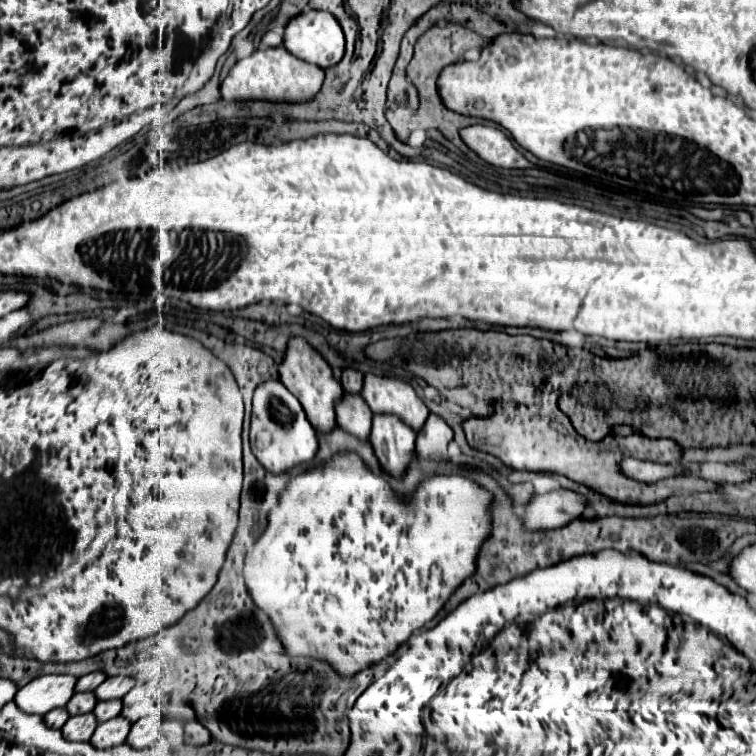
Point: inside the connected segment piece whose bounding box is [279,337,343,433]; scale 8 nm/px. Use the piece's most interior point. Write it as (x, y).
(305, 374)

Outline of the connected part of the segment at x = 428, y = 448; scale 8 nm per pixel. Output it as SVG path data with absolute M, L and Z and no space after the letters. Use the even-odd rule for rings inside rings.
M429 415L425 427L417 433L417 455L421 459L449 461L447 447L453 441L453 429L437 415Z

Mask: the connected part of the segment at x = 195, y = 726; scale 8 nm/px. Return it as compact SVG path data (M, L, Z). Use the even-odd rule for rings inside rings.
M189 721L185 725L185 743L189 743L189 745L205 745L209 741L211 741L211 733L199 721Z

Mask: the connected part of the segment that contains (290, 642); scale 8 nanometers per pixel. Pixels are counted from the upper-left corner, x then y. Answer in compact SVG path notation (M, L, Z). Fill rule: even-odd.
M353 453L335 455L331 461L327 461L323 467L309 469L303 475L297 475L291 479L289 487L281 495L281 503L269 513L269 525L261 539L251 547L247 555L247 563L243 567L243 577L249 587L249 593L257 607L265 609L271 617L271 621L277 627L277 633L287 647L289 655L313 655L319 659L327 659L341 675L355 675L361 669L369 667L371 663L381 661L385 655L393 653L401 641L405 641L415 629L423 627L427 621L431 621L437 611L445 605L449 595L459 587L461 579L467 579L475 571L475 557L477 551L491 531L487 507L489 507L489 493L477 487L471 479L461 475L451 477L431 477L425 479L419 489L409 497L401 499L391 493L385 479L373 475L363 461Z

